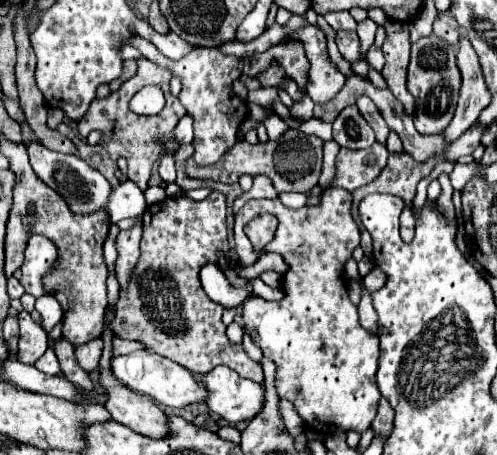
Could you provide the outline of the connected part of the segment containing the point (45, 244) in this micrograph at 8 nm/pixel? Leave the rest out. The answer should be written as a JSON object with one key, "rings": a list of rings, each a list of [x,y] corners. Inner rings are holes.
{"rings":[[[34,234],[28,240],[26,254],[24,254],[24,264],[22,264],[22,278],[20,284],[24,290],[36,298],[44,296],[44,276],[50,274],[50,268],[56,264],[58,250],[56,244],[44,238],[42,234]]]}

